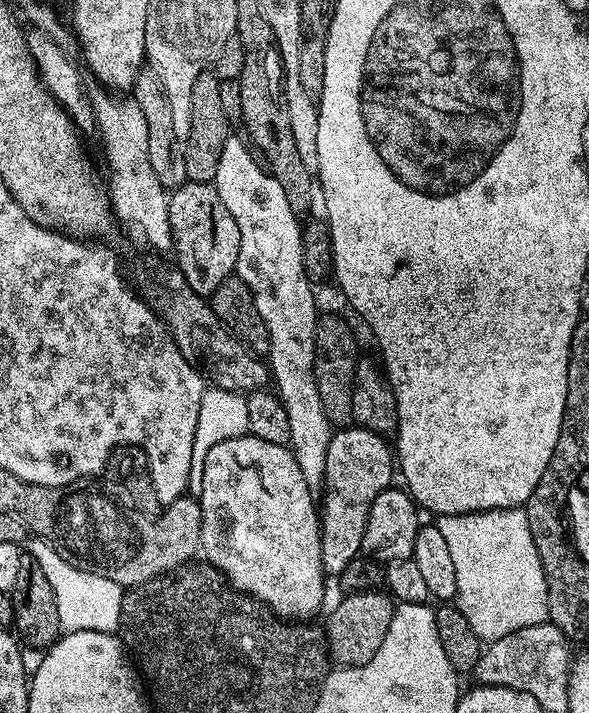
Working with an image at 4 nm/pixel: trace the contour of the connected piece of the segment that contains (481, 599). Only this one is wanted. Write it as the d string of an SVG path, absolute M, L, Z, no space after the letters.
M501 508L490 512L465 512L458 516L439 517L434 527L446 538L459 578L456 600L460 613L481 641L491 642L519 628L543 624L550 616L550 585L544 570L536 537L532 535L530 516L520 508Z

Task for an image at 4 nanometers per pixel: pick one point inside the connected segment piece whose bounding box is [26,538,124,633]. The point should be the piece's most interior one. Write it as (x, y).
(87, 602)

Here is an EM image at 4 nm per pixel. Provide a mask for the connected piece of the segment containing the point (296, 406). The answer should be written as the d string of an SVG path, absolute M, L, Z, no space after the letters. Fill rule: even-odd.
M229 138L226 146L222 146L222 158L218 158L218 174L214 183L218 198L226 202L226 210L230 210L230 214L234 214L234 222L238 222L240 249L235 275L250 286L258 314L262 314L266 330L270 330L266 356L274 384L276 380L275 389L286 406L286 418L290 418L290 447L302 470L302 478L306 478L306 486L316 494L319 488L325 487L326 456L334 425L322 406L314 378L318 317L312 287L304 269L300 221L297 212L290 206L286 190L271 172L262 167L253 149L241 140Z

